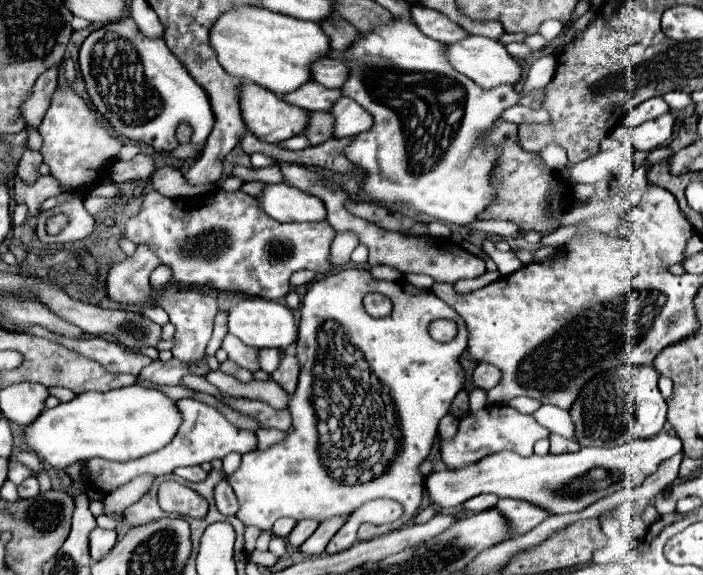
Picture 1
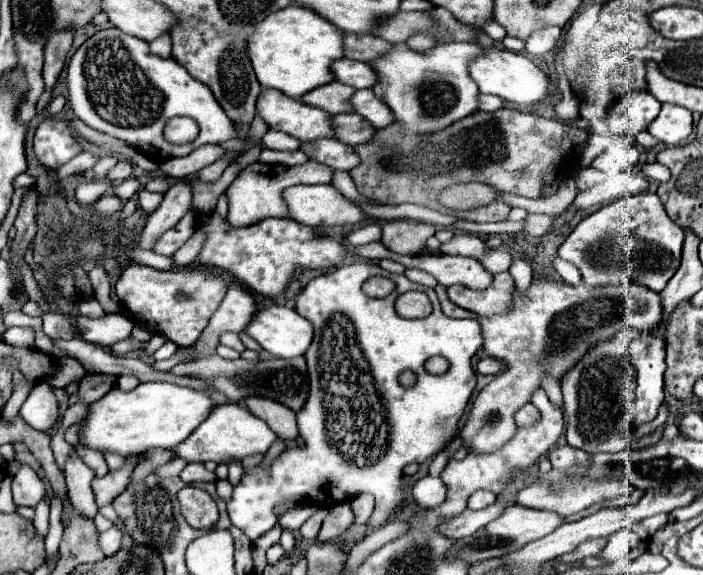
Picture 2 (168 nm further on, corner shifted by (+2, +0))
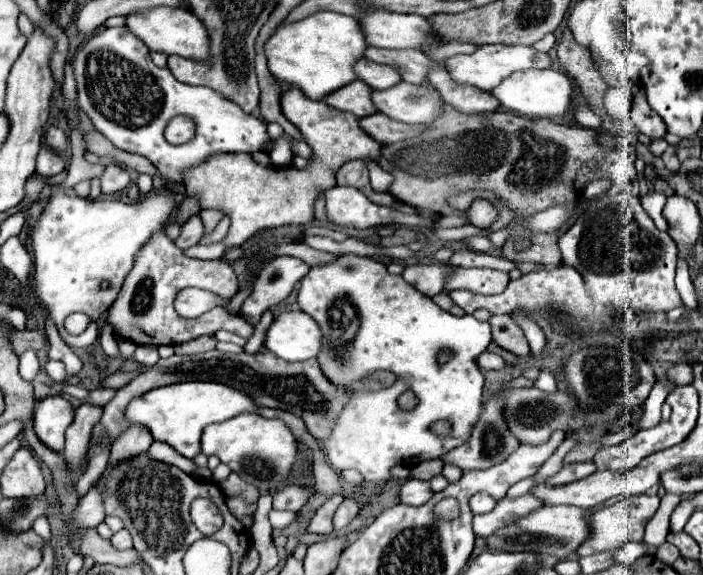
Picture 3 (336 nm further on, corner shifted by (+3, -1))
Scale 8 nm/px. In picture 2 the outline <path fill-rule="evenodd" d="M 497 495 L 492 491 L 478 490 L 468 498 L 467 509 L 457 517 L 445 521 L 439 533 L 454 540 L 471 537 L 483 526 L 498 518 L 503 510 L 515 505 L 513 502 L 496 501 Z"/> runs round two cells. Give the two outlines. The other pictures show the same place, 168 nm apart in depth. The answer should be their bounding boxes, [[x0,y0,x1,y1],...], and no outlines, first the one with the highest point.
[[467,490,497,511],[439,501,515,540]]

